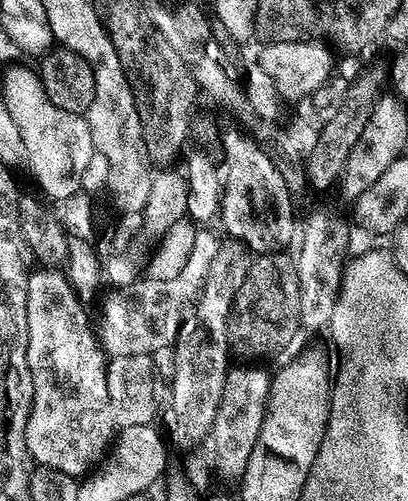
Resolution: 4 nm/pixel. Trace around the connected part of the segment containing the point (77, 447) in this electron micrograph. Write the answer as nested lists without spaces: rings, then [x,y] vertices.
[[[58,270],[38,271],[30,277],[28,306],[26,307],[30,335],[28,362],[34,383],[34,404],[30,408],[30,417],[26,427],[26,445],[30,451],[31,461],[35,465],[60,470],[75,478],[82,478],[107,455],[116,436],[114,415],[108,398],[108,378],[106,377],[108,357],[99,345],[99,337],[95,329],[93,327],[90,329],[90,320],[86,317],[87,305],[79,300],[67,277]]]

